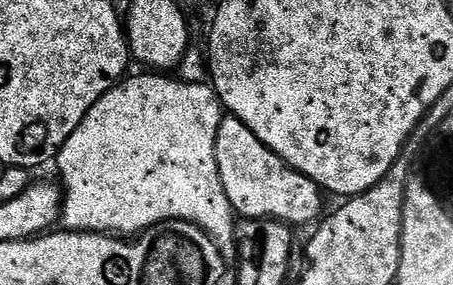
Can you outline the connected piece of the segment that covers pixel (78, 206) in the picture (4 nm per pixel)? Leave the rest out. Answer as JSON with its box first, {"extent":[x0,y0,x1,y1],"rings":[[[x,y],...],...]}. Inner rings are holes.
{"extent":[56,74,236,258],"rings":[[[142,74],[146,76],[134,76],[123,79],[121,84],[117,84],[112,90],[108,90],[100,98],[100,102],[96,102],[96,106],[92,106],[92,110],[88,110],[88,114],[84,114],[84,122],[80,122],[80,126],[76,126],[76,130],[72,130],[72,134],[68,138],[68,142],[64,142],[64,146],[58,151],[56,157],[56,165],[58,164],[58,172],[60,183],[64,189],[62,198],[62,215],[60,217],[61,223],[65,225],[71,232],[104,232],[107,234],[117,234],[123,238],[133,238],[140,232],[146,231],[147,228],[155,228],[157,224],[163,224],[169,220],[183,220],[184,222],[192,222],[196,226],[200,226],[205,232],[213,238],[214,243],[218,245],[223,257],[230,258],[230,255],[235,255],[236,252],[236,213],[232,205],[228,202],[228,194],[224,194],[224,182],[220,182],[220,170],[216,166],[216,134],[220,130],[220,122],[224,115],[224,109],[221,100],[218,99],[218,93],[214,91],[209,83],[206,84],[177,84],[176,81],[170,80],[174,78],[167,78],[162,74]]]}

